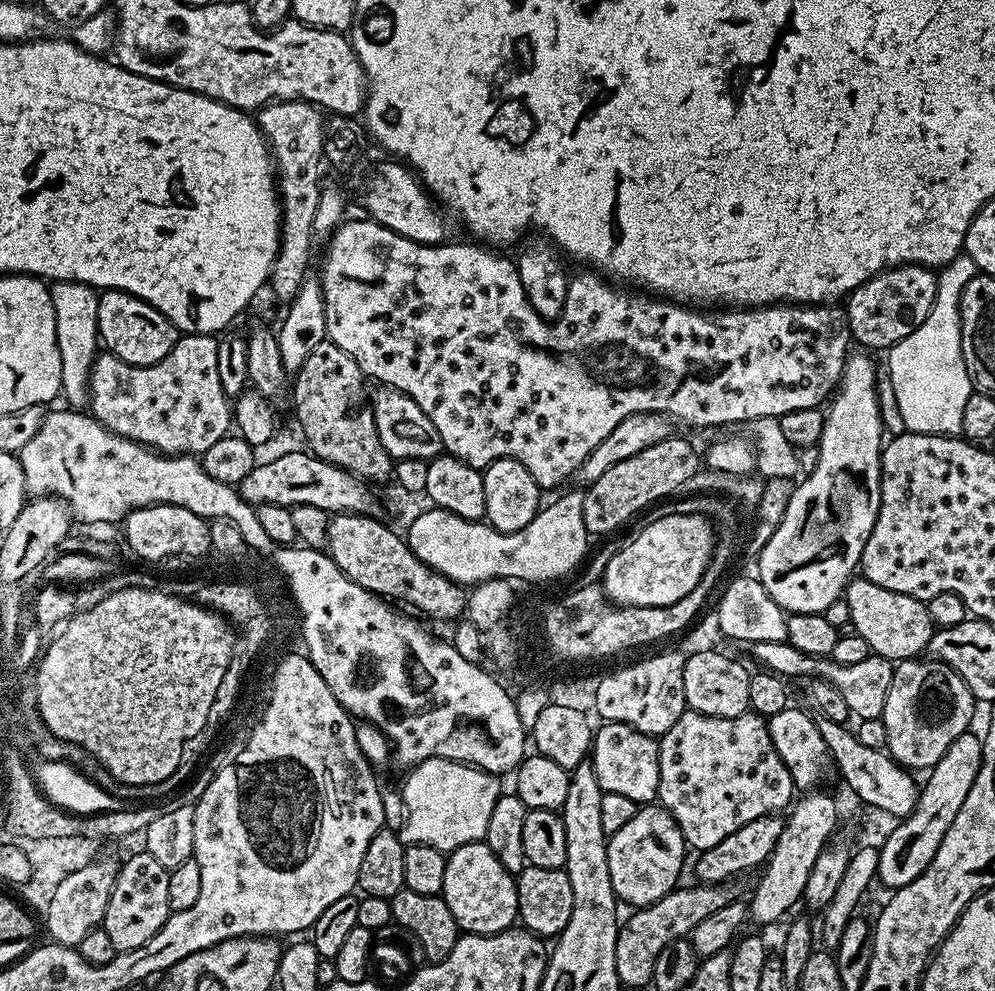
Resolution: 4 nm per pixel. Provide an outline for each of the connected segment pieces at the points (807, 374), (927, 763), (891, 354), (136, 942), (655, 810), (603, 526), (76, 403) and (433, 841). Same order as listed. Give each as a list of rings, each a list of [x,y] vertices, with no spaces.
[[[345,219],[326,240],[328,249],[324,252],[324,265],[318,269],[318,275],[324,295],[327,339],[346,350],[346,354],[350,354],[350,358],[358,362],[365,377],[372,379],[373,376],[374,379],[381,380],[381,385],[405,392],[414,402],[418,402],[418,406],[422,406],[422,414],[426,414],[426,418],[430,418],[430,422],[438,426],[438,438],[442,438],[447,455],[457,456],[459,460],[481,470],[504,456],[514,458],[522,462],[522,466],[526,466],[530,474],[534,474],[534,482],[538,482],[542,490],[558,487],[567,476],[575,477],[594,446],[598,446],[598,442],[602,442],[606,434],[610,434],[610,430],[614,430],[614,426],[622,422],[622,418],[630,418],[630,414],[660,412],[673,421],[681,420],[684,424],[697,424],[700,428],[708,428],[711,424],[736,424],[739,420],[751,422],[763,416],[779,418],[782,414],[790,414],[790,410],[820,408],[839,385],[840,375],[844,372],[844,361],[850,355],[848,344],[851,345],[853,339],[848,329],[848,314],[835,303],[782,303],[769,304],[762,308],[697,310],[667,298],[657,298],[640,290],[617,286],[592,270],[584,270],[588,272],[581,276],[573,275],[569,279],[565,308],[557,320],[548,323],[535,312],[527,300],[522,282],[519,281],[517,265],[511,259],[508,261],[506,257],[499,256],[496,253],[499,251],[480,242],[419,244],[382,226],[377,220],[363,219]]]
[[[913,658],[899,661],[893,667],[890,690],[886,694],[884,707],[884,729],[886,730],[886,751],[897,764],[909,770],[924,768],[930,770],[950,750],[950,742],[973,727],[972,715],[976,712],[978,701],[972,695],[970,686],[950,666],[935,658]]]
[[[967,254],[954,257],[944,265],[936,277],[936,297],[930,314],[926,314],[926,322],[914,330],[902,342],[887,349],[888,380],[892,383],[892,396],[896,399],[896,408],[900,411],[903,427],[909,432],[931,432],[934,436],[955,436],[962,426],[962,409],[966,407],[966,398],[974,391],[972,380],[966,370],[966,362],[960,349],[960,295],[966,286],[978,274],[974,258]]]
[[[139,850],[115,873],[116,881],[104,911],[102,927],[117,952],[129,952],[154,938],[170,915],[170,869],[147,851]]]
[[[659,806],[637,807],[634,818],[622,826],[622,830],[611,833],[608,838],[608,865],[610,866],[610,882],[614,886],[617,897],[631,906],[643,906],[658,902],[666,893],[681,883],[680,871],[684,868],[684,852],[686,845],[680,827],[671,814]]]
[[[672,435],[668,440],[658,442],[658,446],[649,446],[642,454],[634,454],[634,458],[626,458],[626,462],[618,462],[618,466],[610,466],[602,478],[587,485],[584,493],[586,530],[593,537],[604,536],[615,528],[620,528],[635,512],[643,510],[647,504],[660,500],[663,496],[678,493],[679,486],[697,472],[701,467],[702,456],[688,440],[679,440],[679,435]]]
[[[53,281],[49,287],[55,310],[55,340],[60,358],[61,393],[73,411],[83,411],[89,405],[88,380],[92,364],[100,348],[97,330],[99,295],[88,284],[72,281]]]
[[[437,756],[423,760],[409,772],[400,790],[405,807],[404,824],[397,831],[405,847],[428,845],[447,854],[458,846],[483,841],[494,803],[502,795],[501,779],[495,773]]]

